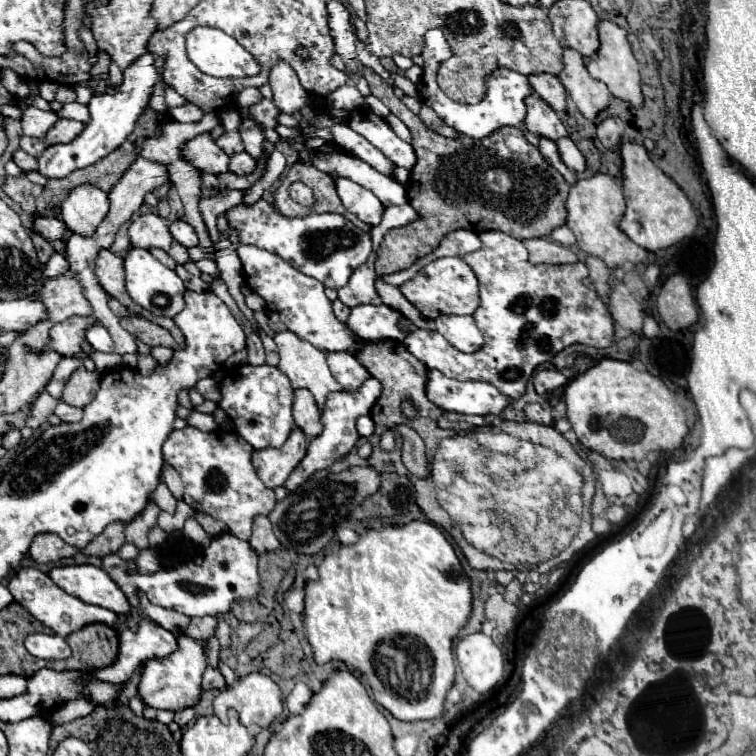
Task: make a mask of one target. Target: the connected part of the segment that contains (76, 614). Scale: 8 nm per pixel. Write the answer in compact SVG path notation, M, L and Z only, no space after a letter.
M23 568L19 570L11 580L9 580L9 592L13 594L13 598L31 612L33 618L37 618L39 622L43 622L45 626L49 626L55 634L59 636L69 636L73 630L79 630L81 626L93 624L93 622L101 622L107 626L115 626L117 624L117 614L111 610L105 610L101 606L93 606L93 604L85 604L79 598L67 594L65 590L61 590L47 574L43 574L37 568Z

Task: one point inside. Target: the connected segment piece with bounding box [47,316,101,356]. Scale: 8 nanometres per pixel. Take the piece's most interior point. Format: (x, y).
(66, 338)

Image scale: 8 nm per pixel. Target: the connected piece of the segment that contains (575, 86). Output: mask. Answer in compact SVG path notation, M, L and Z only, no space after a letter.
M565 48L563 62L565 62L565 68L559 74L559 80L567 88L567 94L575 102L577 110L587 120L593 122L597 114L611 104L613 94L603 82L589 76L585 68L585 58L577 50Z

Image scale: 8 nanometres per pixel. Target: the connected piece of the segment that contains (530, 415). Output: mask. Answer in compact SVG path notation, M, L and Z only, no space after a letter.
M527 404L525 406L525 416L533 424L545 424L545 426L551 426L553 424L553 418L551 418L549 408L547 406L541 406L541 404Z

